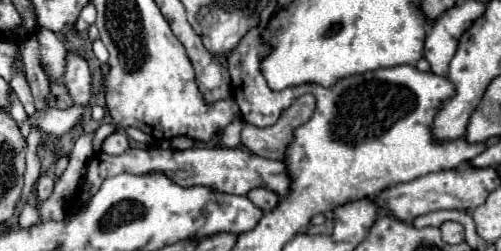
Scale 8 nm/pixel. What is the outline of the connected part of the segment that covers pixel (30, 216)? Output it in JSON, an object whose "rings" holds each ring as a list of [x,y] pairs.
{"rings":[[[26,203],[26,205],[22,207],[20,215],[18,215],[20,227],[30,227],[30,225],[34,225],[34,223],[38,223],[38,221],[40,221],[40,215],[38,215],[36,207],[30,205],[30,203]]]}

